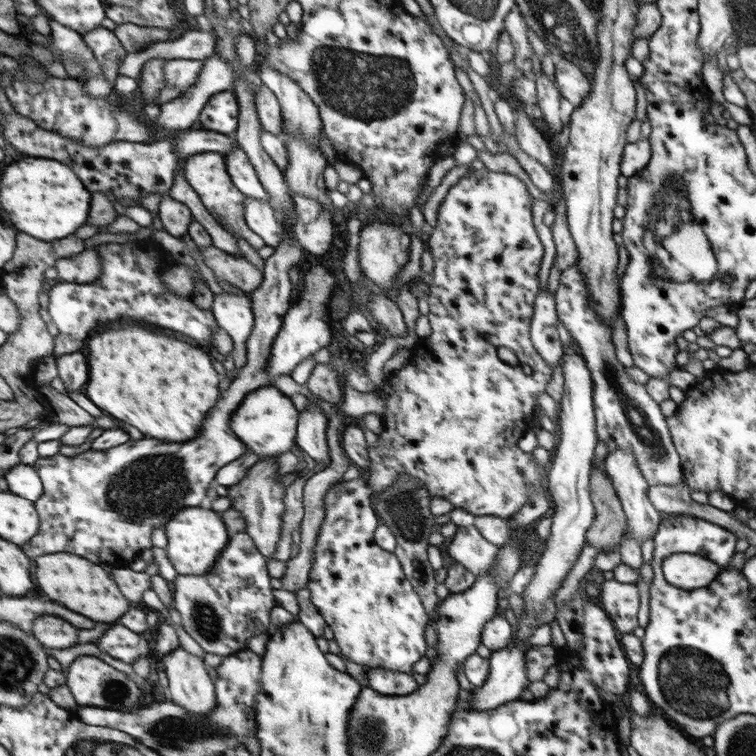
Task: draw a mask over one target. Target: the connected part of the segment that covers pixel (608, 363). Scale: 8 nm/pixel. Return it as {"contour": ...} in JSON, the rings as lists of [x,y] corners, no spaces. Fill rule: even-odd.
{"contour":[[[576,266],[565,268],[559,272],[559,284],[554,294],[556,318],[572,336],[572,343],[581,352],[590,375],[594,380],[594,408],[596,409],[596,432],[608,452],[620,448],[633,456],[634,463],[644,477],[648,486],[671,486],[681,482],[679,468],[679,453],[671,437],[668,426],[659,412],[657,402],[651,400],[645,387],[631,382],[623,370],[623,366],[615,360],[613,344],[608,326],[605,326],[592,311],[588,300],[588,286],[585,286],[585,276]]]}

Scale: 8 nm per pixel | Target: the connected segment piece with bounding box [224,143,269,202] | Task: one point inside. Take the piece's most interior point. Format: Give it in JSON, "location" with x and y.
{"location":[241,173]}

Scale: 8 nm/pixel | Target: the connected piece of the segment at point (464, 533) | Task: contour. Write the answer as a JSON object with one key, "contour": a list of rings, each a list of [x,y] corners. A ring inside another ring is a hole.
{"contour":[[[473,525],[457,526],[449,541],[446,552],[453,561],[475,576],[486,575],[490,571],[498,546],[483,538]]]}

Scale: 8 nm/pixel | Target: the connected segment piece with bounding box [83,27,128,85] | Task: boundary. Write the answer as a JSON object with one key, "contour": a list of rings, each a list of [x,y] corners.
{"contour":[[[99,27],[83,34],[85,42],[103,70],[102,74],[110,85],[115,85],[120,75],[120,64],[128,55],[120,38],[112,30]]]}

